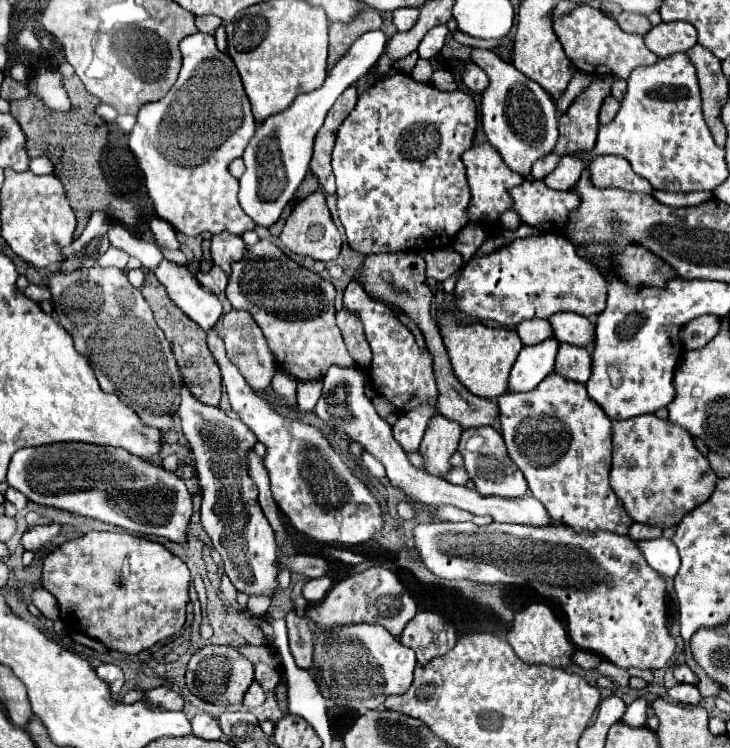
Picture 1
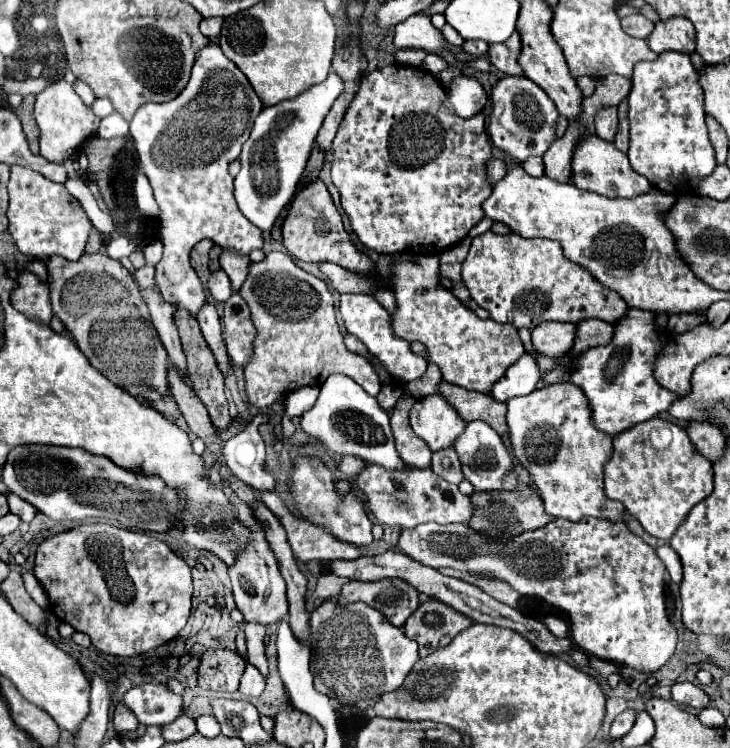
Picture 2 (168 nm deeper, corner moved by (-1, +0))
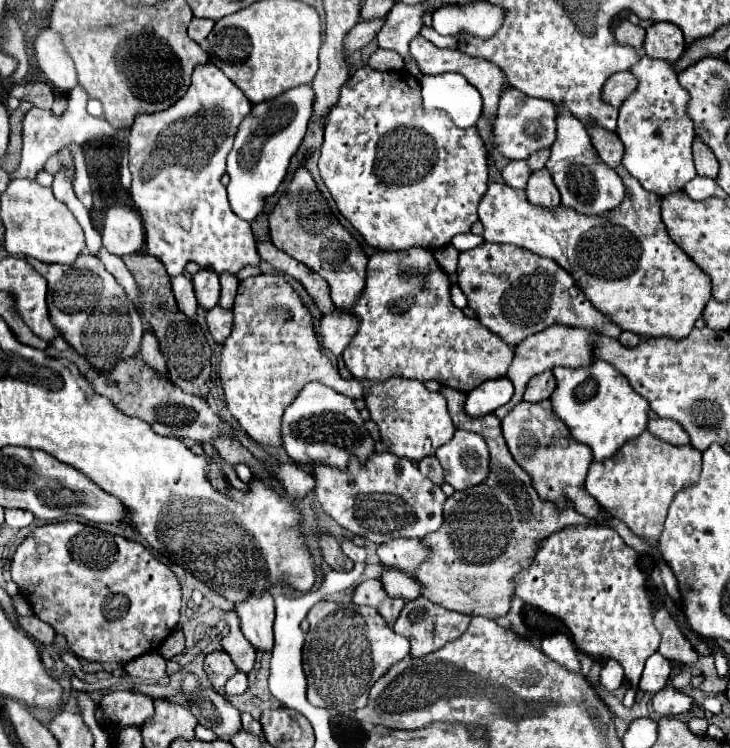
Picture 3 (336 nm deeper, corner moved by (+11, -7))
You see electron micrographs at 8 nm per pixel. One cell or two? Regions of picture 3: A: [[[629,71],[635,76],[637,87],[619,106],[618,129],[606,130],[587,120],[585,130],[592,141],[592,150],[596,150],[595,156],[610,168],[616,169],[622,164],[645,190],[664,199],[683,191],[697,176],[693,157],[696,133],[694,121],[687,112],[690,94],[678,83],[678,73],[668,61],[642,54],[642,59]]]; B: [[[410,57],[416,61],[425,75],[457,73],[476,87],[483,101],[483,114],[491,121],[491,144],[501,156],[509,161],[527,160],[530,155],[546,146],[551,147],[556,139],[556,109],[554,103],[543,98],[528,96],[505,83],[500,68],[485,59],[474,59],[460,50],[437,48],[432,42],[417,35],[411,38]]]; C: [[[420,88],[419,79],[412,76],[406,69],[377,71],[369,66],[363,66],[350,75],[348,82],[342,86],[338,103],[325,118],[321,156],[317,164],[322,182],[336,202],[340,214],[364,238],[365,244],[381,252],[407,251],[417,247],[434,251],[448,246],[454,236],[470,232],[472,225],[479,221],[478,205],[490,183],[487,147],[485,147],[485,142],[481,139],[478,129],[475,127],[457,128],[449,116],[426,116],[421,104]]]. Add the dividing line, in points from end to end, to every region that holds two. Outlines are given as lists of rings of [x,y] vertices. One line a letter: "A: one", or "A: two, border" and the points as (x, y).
A: two, border (615, 130), (623, 147), (621, 163)
B: two, border (507, 85), (499, 92), (497, 108), (492, 116), (492, 120)
C: one

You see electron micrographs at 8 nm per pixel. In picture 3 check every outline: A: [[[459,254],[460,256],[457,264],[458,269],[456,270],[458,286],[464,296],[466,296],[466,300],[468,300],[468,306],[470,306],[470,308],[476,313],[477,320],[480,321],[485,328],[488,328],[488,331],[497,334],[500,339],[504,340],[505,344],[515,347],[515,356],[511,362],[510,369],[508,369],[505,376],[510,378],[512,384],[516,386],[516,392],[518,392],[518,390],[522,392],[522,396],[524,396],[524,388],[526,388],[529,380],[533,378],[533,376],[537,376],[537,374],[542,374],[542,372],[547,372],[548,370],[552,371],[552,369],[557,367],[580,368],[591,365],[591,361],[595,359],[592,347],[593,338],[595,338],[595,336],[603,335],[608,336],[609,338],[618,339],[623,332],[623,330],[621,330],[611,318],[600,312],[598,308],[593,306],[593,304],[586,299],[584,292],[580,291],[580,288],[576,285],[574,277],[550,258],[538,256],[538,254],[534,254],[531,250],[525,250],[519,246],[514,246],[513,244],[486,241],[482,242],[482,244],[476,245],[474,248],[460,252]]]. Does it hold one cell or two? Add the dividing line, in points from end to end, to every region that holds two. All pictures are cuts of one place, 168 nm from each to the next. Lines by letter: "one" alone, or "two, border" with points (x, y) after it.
A: two, border (599, 334), (595, 330), (582, 327), (555, 325), (530, 334), (515, 347)

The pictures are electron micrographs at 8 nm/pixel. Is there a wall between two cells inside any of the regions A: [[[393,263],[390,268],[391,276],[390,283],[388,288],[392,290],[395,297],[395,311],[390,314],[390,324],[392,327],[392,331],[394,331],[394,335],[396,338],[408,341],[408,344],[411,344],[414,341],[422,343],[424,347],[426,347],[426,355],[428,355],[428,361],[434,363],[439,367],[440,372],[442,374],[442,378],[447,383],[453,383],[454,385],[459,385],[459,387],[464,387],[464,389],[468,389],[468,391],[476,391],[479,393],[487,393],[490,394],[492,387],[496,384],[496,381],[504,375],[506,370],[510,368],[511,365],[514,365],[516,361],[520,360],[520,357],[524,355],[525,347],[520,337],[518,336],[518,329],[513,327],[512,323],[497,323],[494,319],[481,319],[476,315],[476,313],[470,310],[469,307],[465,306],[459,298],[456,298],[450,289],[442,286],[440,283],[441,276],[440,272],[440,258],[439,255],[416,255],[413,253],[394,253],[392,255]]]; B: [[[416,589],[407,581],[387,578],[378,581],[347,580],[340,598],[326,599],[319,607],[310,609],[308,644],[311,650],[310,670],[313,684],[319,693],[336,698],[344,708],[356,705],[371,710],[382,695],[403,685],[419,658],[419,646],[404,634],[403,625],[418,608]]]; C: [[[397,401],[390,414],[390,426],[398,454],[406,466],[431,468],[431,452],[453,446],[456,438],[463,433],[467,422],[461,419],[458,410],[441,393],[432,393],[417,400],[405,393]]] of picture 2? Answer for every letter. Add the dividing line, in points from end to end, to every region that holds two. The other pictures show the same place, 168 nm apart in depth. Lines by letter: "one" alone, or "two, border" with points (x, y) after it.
A: one
B: two, border (338, 600), (341, 604), (356, 601), (369, 604), (395, 626), (402, 628)
C: two, border (415, 399), (407, 412), (408, 422), (412, 431), (424, 442), (430, 452)

